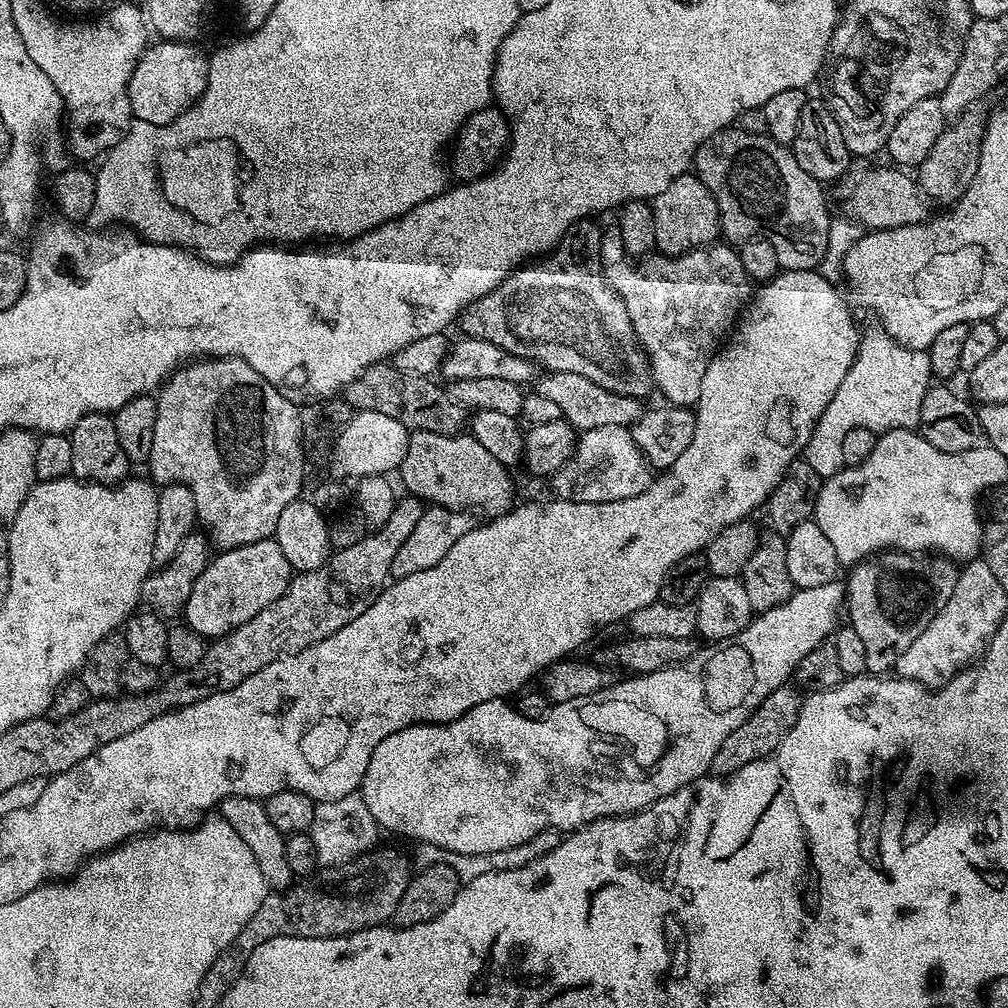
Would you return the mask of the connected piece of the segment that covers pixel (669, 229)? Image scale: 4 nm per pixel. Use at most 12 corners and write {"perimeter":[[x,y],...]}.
{"perimeter":[[685,174],[651,201],[657,253],[675,258],[721,235],[718,206]]}

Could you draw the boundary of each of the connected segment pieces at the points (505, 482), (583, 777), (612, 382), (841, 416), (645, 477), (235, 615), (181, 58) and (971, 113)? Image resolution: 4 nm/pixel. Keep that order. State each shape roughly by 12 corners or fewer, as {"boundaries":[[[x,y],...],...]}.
{"boundaries":[[[413,431],[398,476],[417,500],[512,511],[512,475],[470,434]],[[809,588],[710,653],[374,750],[381,829],[510,850],[641,812],[837,631]],[[565,239],[465,308],[465,337],[645,398],[652,366],[604,277]],[[873,326],[806,449],[821,478],[842,438],[912,430],[933,383],[927,351]],[[627,427],[579,433],[556,488],[576,504],[634,498],[654,472]],[[275,538],[209,559],[182,613],[225,636],[294,577]],[[145,47],[128,83],[141,124],[171,124],[204,95],[209,57]],[[975,103],[919,164],[929,201],[970,190],[990,112]]]}

